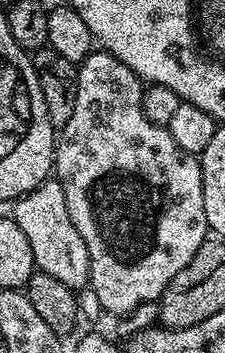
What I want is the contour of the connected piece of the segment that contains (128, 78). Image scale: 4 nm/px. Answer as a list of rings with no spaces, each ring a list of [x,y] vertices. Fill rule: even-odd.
[[[101,49],[91,50],[89,57],[86,58],[78,67],[78,88],[76,89],[76,109],[72,109],[72,117],[68,117],[68,125],[60,128],[60,134],[56,139],[54,148],[54,171],[56,178],[64,189],[64,197],[68,201],[68,213],[72,217],[72,225],[76,225],[76,233],[84,237],[88,257],[90,258],[90,285],[89,290],[94,291],[98,298],[98,303],[106,311],[111,311],[117,317],[126,316],[129,311],[136,309],[136,305],[141,303],[152,303],[161,299],[168,281],[196,257],[196,249],[205,243],[208,238],[208,228],[204,217],[204,189],[202,188],[202,164],[187,151],[182,151],[172,141],[169,130],[152,121],[142,112],[142,92],[144,84],[124,61],[120,61],[109,51]]]

